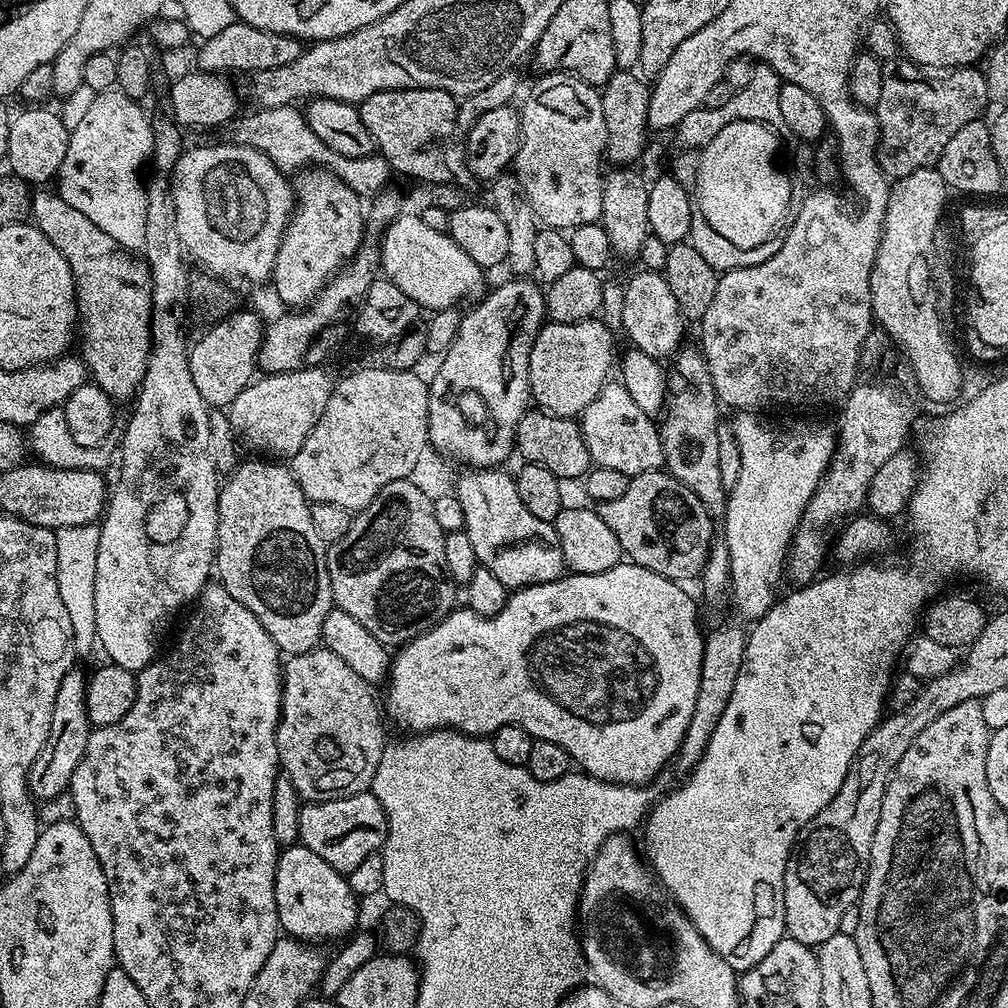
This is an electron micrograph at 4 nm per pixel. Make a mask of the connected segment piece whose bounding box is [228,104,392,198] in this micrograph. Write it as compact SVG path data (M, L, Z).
M283 104L281 107L255 109L248 116L241 115L229 124L229 137L235 144L246 145L266 154L285 174L294 174L311 166L325 167L342 177L362 198L371 198L389 185L387 182L392 175L392 167L383 156L373 154L366 158L345 158L335 153L318 138L303 111L296 107L294 104Z

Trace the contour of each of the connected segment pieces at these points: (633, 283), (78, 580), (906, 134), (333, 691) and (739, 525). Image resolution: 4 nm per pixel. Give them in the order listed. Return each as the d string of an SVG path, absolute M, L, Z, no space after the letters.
M640 270L637 276L627 278L624 285L625 302L622 309L622 322L631 347L642 350L642 354L650 354L657 358L671 357L680 351L684 340L684 315L678 310L678 302L659 272Z
M96 524L84 526L70 526L56 532L56 549L58 550L58 566L56 577L58 578L58 594L62 594L62 602L66 606L66 614L70 614L70 626L74 630L74 646L77 653L84 654L93 647L97 647L96 631L98 630L98 618L94 618L94 570L98 570L98 538L100 530Z
M907 58L886 60L883 65L882 94L874 109L880 127L876 157L885 177L897 181L914 170L937 167L950 138L962 126L981 119L990 101L979 67L954 68L940 75Z
M323 646L288 656L282 664L282 679L280 725L276 727L279 767L294 782L301 801L321 804L369 791L386 743L386 720L381 705L376 705L373 685L358 678L338 654Z
M737 411L730 423L730 429L737 440L738 454L742 458L742 471L738 473L738 482L726 496L722 509L724 515L723 543L730 554L730 600L732 604L748 619L755 622L767 614L778 599L776 587L780 584L780 576L785 575L788 550L792 536L800 524L802 514L820 485L820 480L828 471L828 463L836 450L836 436L823 432L820 428L812 428L803 432L796 428L779 428L767 420L767 415L760 412Z

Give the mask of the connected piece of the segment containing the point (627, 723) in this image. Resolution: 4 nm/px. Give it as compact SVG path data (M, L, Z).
M621 562L598 574L565 574L554 582L513 591L506 606L492 616L482 616L467 606L457 607L433 628L409 640L397 651L400 652L397 656L395 653L391 657L390 671L386 677L387 719L420 728L416 730L455 730L481 738L491 737L493 732L507 724L522 726L522 730L526 730L533 738L562 746L573 765L596 780L608 780L611 784L651 785L651 780L667 764L669 767L673 763L686 734L686 726L690 726L690 714L694 714L694 702L698 702L698 682L702 678L706 636L703 631L700 633L700 624L696 621L695 602L680 588L683 587L677 581L662 578L662 574L654 574L654 570L646 570L631 562Z

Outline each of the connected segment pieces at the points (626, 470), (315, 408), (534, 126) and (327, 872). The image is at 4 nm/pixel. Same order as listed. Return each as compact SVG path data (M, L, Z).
M604 384L598 398L594 398L590 406L586 406L578 423L584 435L586 450L590 450L593 465L610 470L622 470L622 474L630 478L665 467L664 447L660 441L657 421L642 414L642 409L634 402L634 398L630 398L624 384Z
M305 366L298 371L269 373L259 377L252 384L244 388L243 392L238 394L234 402L228 407L228 417L231 419L231 425L234 426L239 439L244 441L252 448L260 451L257 453L270 456L290 458L301 448L302 442L309 436L310 430L317 424L318 418L322 416L322 411L326 408L326 402L329 401L332 393L333 377L325 371L322 366Z
M544 72L541 80L528 92L524 105L519 105L520 149L514 161L514 175L522 182L526 198L541 225L561 230L595 224L602 214L604 176L600 159L606 156L606 118L602 114L600 92L571 72Z
M299 842L283 849L276 857L274 898L281 929L289 937L305 942L343 941L357 927L358 897L350 890L345 873L322 862L314 850Z

